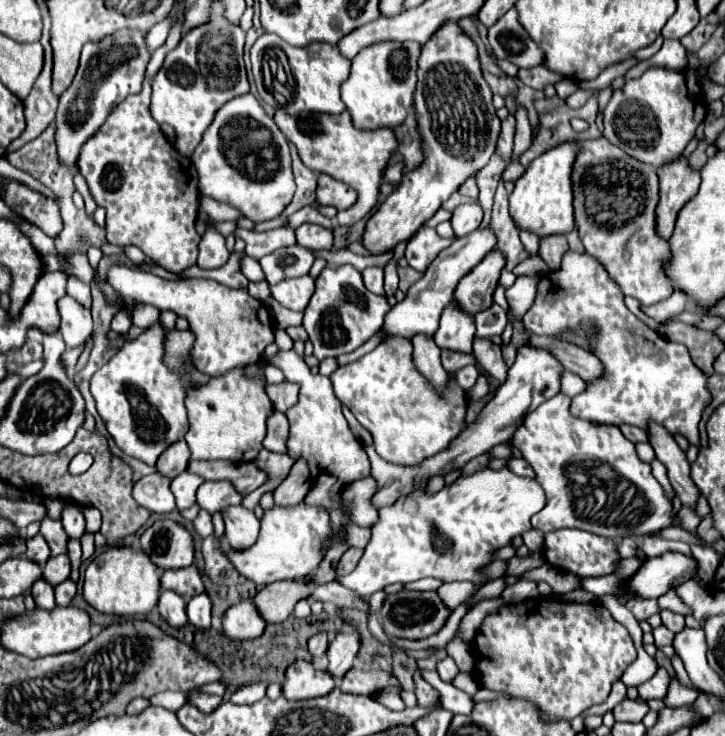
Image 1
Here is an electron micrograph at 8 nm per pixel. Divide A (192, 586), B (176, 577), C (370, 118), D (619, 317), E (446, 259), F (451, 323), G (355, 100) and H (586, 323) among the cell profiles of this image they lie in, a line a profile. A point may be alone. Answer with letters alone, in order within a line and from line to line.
A B
C G
D H
E
F

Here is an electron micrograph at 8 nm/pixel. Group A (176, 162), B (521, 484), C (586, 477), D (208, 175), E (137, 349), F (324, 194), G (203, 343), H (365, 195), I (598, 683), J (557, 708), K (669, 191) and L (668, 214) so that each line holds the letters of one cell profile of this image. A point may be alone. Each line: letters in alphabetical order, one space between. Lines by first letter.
A
B
C
D
E
F
G
H
I J
K L

